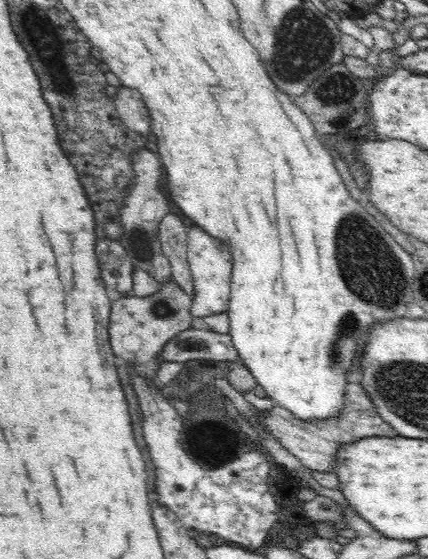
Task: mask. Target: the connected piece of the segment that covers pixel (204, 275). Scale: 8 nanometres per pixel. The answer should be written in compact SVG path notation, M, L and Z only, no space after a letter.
M187 227L187 229L186 246L188 246L188 251L186 251L186 257L188 257L188 268L192 274L194 295L191 297L191 315L202 318L206 315L222 313L222 311L228 310L228 301L230 301L229 279L232 269L234 269L232 252L218 239L204 234L204 229L199 229L199 227Z

